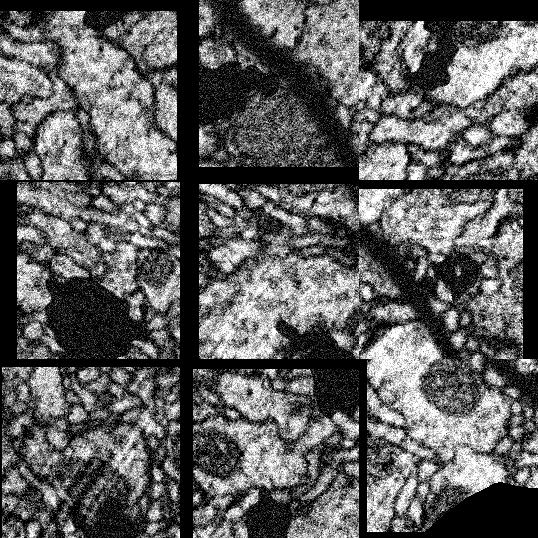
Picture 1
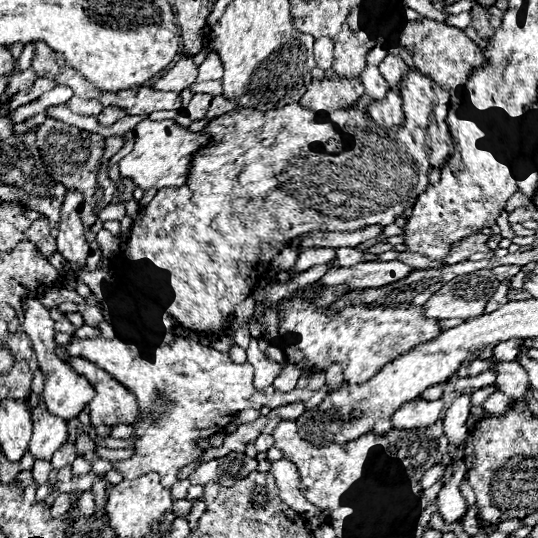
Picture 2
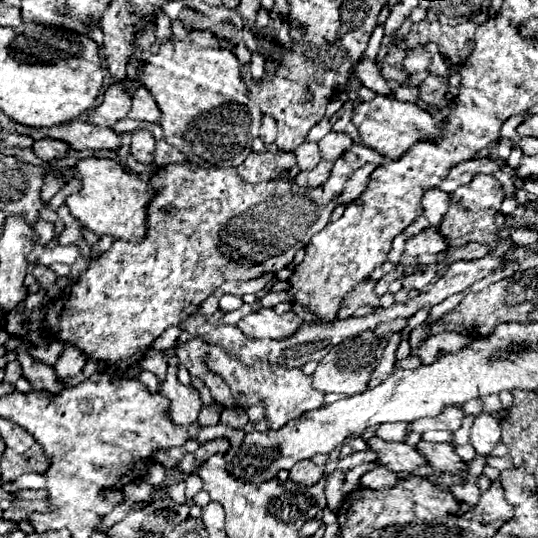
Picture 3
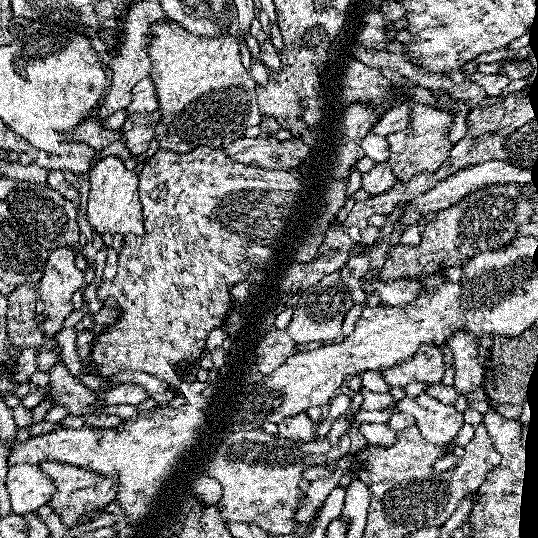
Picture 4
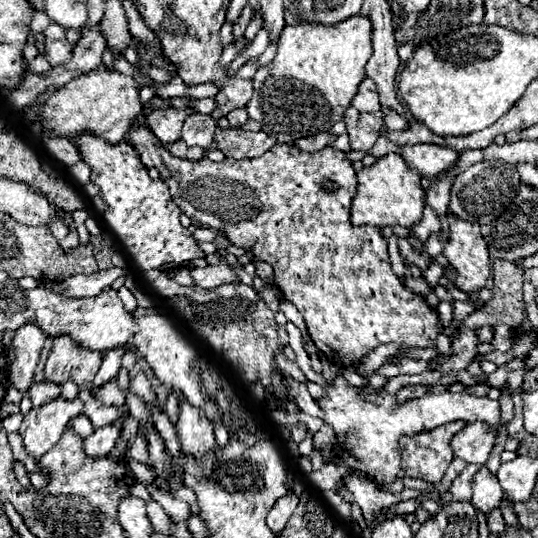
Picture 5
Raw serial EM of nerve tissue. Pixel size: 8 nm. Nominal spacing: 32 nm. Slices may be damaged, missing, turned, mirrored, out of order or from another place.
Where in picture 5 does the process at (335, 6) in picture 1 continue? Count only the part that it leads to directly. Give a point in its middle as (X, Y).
(301, 94)

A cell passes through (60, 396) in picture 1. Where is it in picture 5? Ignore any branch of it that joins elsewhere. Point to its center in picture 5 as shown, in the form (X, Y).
(28, 340)

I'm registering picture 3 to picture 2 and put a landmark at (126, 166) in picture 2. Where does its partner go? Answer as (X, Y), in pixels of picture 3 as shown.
(77, 206)

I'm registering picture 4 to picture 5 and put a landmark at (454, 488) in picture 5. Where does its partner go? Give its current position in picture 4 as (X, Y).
(46, 537)

